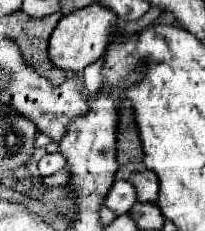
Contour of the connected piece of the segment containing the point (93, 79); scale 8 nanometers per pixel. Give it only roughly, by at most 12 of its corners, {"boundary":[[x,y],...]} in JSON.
{"boundary":[[104,56],[82,74],[88,96],[102,88],[100,74]]}

